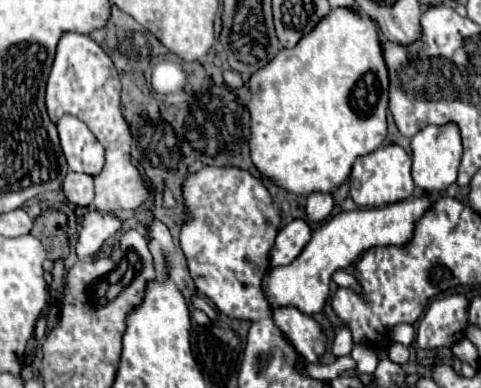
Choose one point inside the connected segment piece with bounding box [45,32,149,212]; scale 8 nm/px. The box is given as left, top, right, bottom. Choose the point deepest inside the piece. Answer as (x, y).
(83, 82)

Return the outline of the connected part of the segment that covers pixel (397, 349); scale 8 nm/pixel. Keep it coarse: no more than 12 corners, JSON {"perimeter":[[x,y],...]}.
{"perimeter":[[391,344],[389,360],[405,364],[409,350],[403,344]]}

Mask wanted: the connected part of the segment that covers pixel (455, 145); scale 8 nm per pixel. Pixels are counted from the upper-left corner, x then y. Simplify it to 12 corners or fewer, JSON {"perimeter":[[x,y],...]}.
{"perimeter":[[457,124],[425,126],[411,138],[413,180],[445,192],[463,154]]}

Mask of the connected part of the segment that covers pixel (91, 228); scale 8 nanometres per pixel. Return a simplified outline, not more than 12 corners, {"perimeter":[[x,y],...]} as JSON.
{"perimeter":[[89,210],[81,218],[77,260],[91,258],[123,228],[123,218]]}

